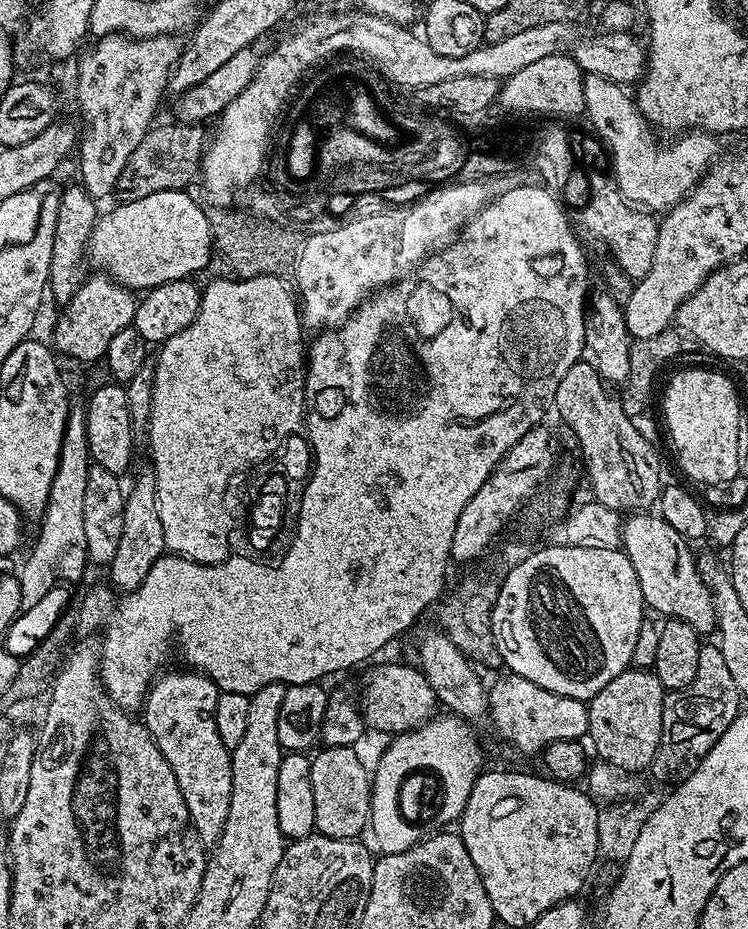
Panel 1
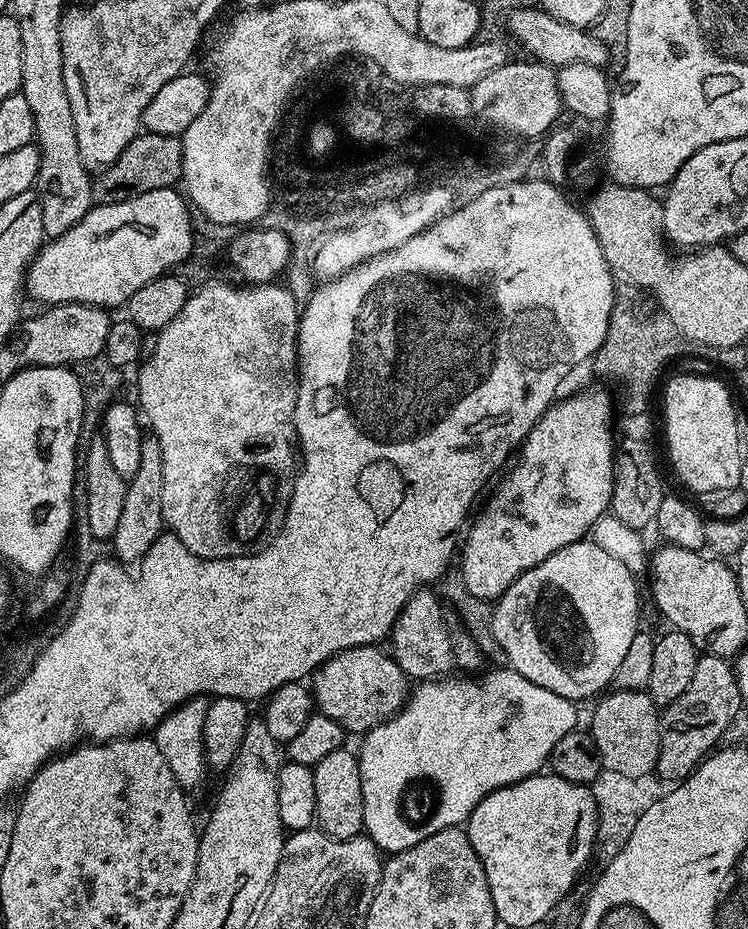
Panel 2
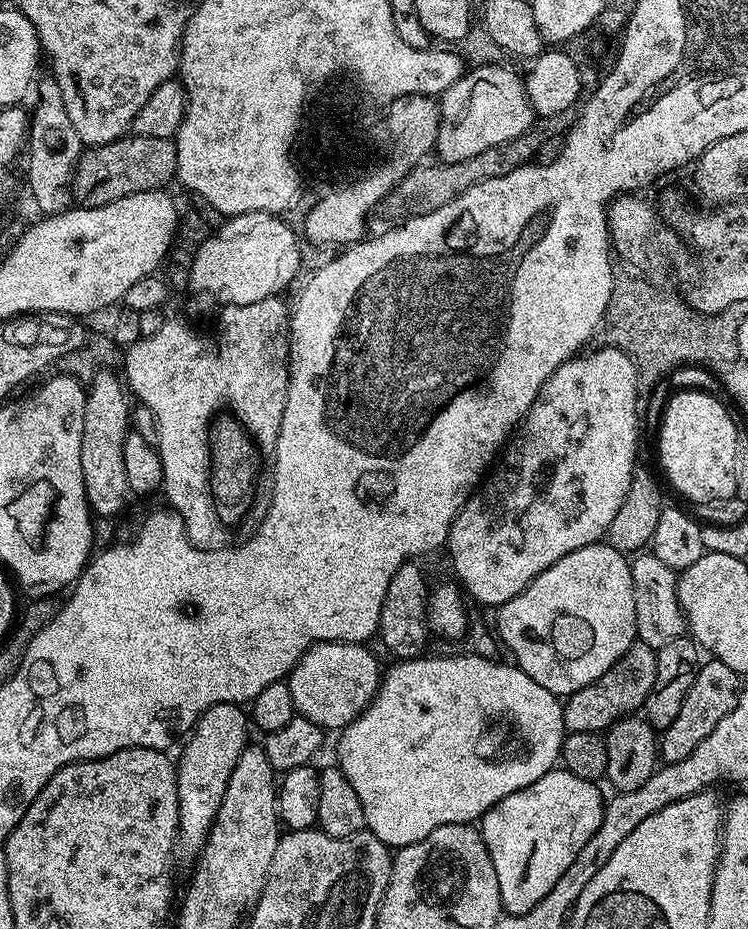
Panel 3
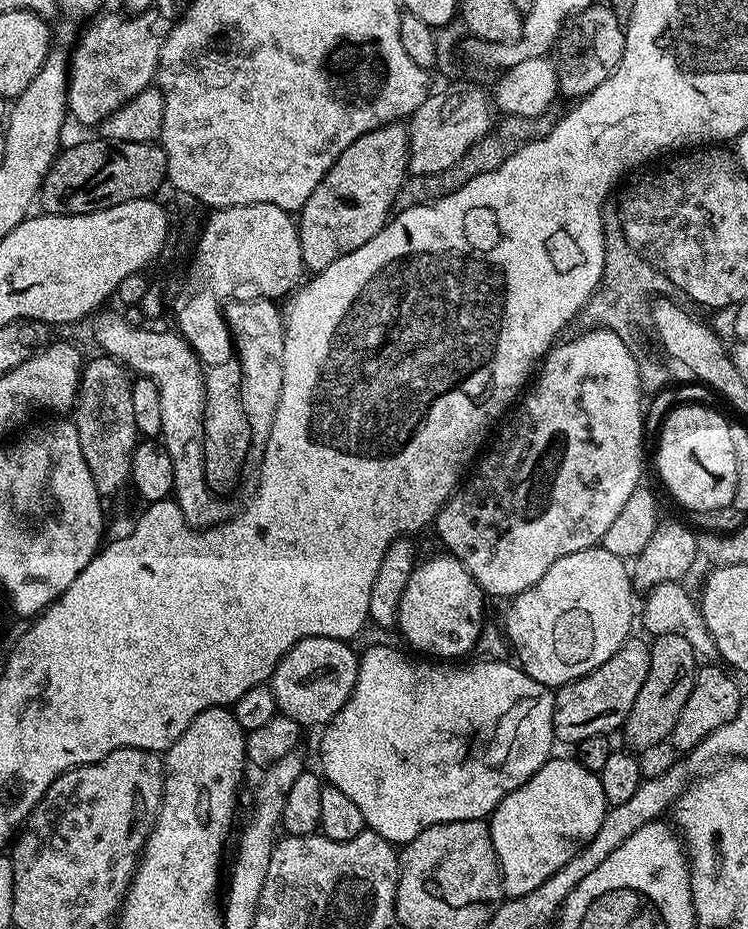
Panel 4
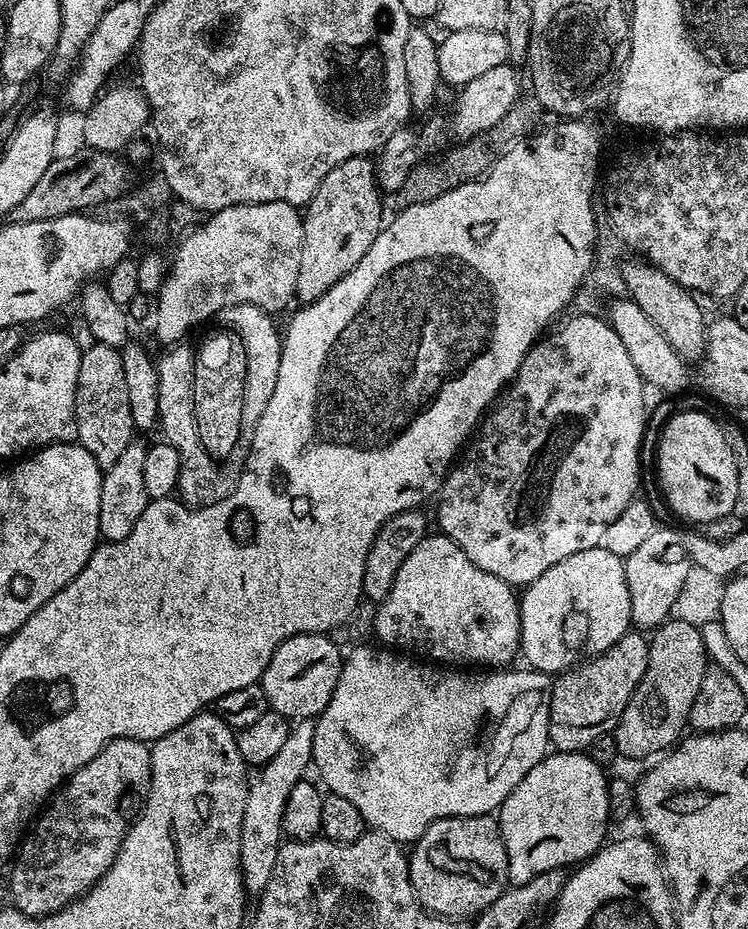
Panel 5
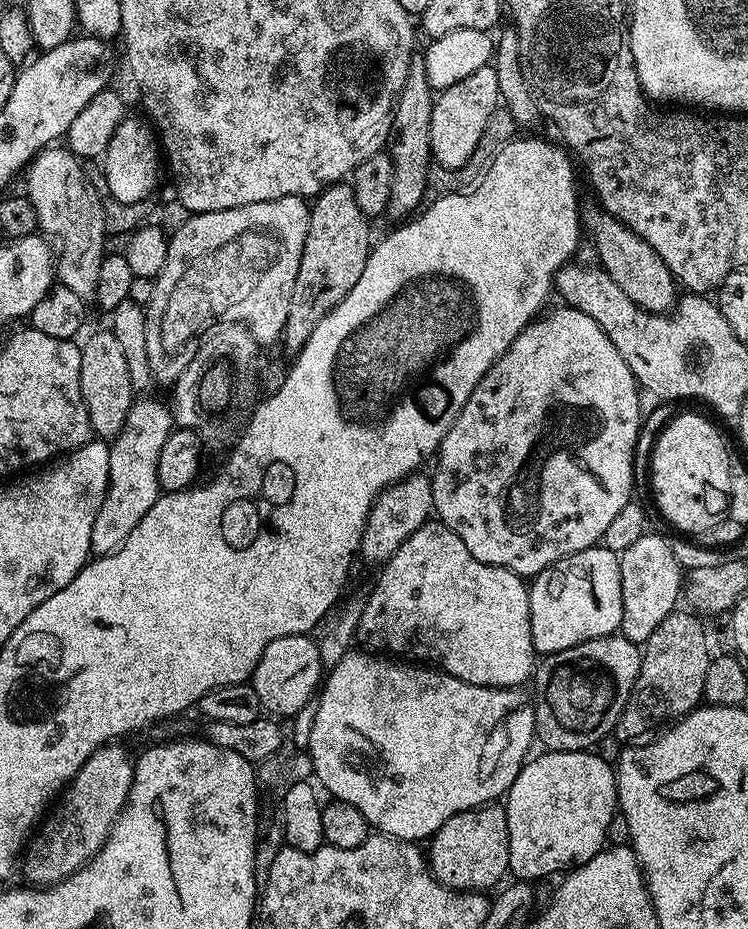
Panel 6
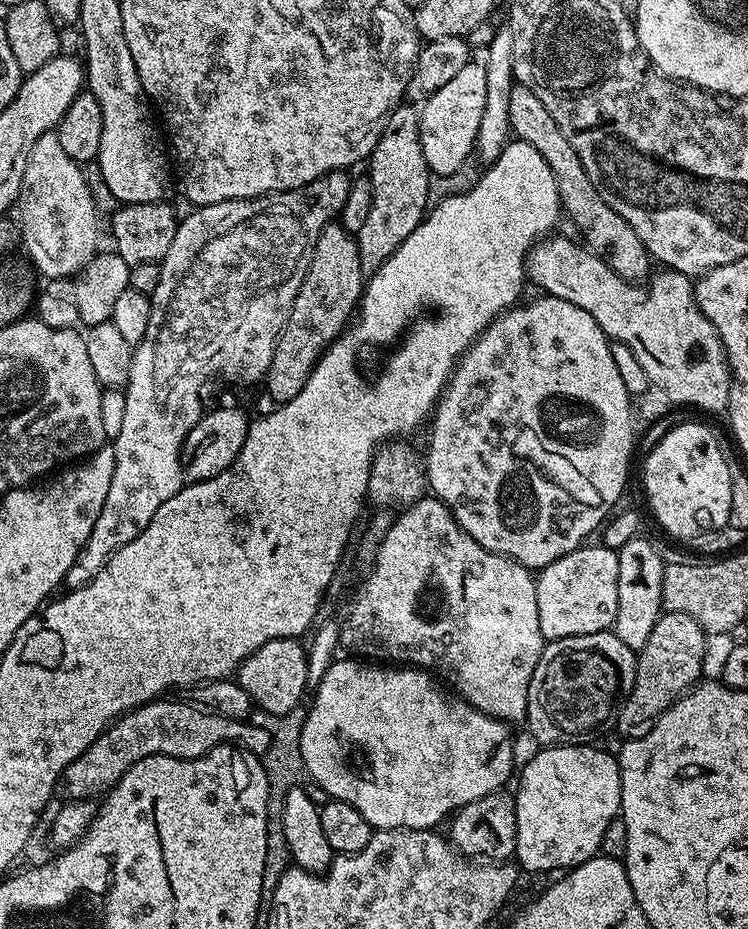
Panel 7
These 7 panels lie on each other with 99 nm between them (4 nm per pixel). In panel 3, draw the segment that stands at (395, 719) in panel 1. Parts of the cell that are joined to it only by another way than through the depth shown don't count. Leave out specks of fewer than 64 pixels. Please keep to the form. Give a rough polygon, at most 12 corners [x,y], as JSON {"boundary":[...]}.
{"boundary":[[327,640],[286,677],[296,715],[343,730],[380,689],[364,644]]}

